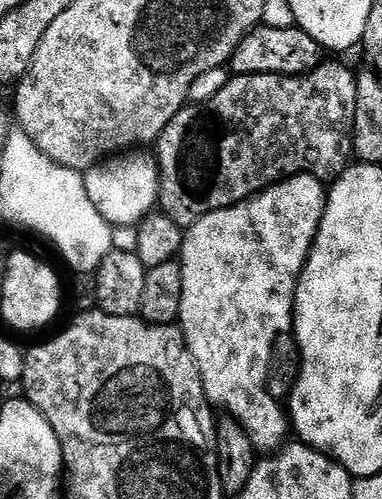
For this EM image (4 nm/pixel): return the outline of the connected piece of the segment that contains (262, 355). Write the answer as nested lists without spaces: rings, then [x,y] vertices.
[[[312,174],[286,178],[246,202],[205,215],[183,236],[183,295],[178,325],[199,365],[203,387],[212,407],[223,409],[227,416],[238,422],[251,435],[256,451],[263,456],[274,455],[284,449],[288,441],[289,414],[271,395],[267,377],[271,374],[271,361],[275,358],[279,337],[290,335],[293,330],[299,278],[307,267],[307,258],[315,246],[323,213],[327,211],[328,191],[325,186],[323,190],[323,186],[324,183]]]

